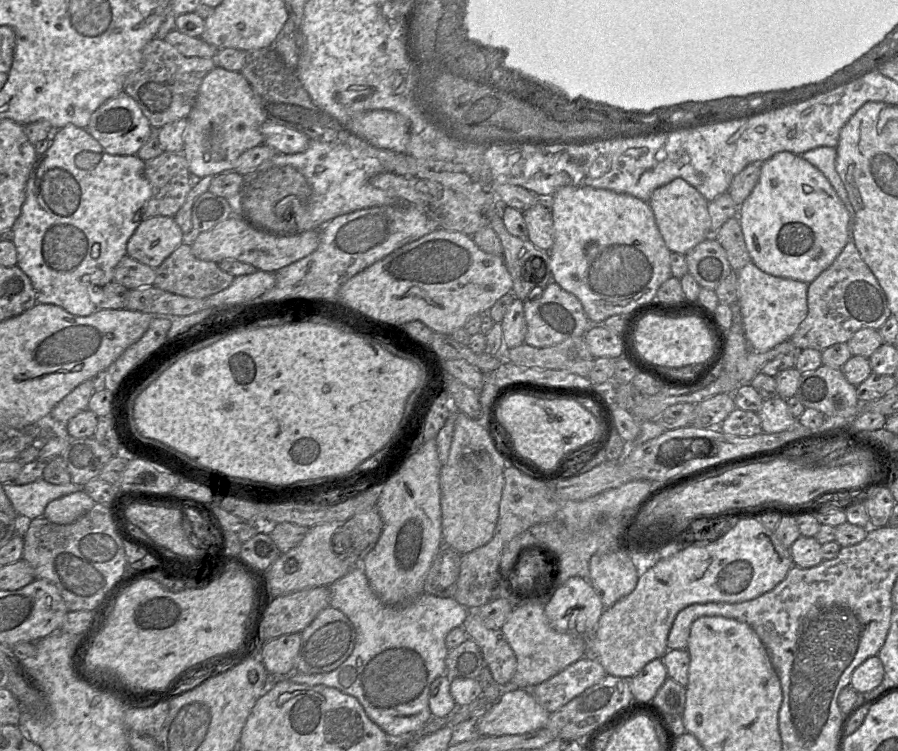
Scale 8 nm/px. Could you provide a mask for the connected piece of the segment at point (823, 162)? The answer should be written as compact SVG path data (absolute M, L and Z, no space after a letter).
M826 146L817 147L801 154L802 158L824 174L845 205L849 214L848 236L849 240L852 240L852 233L855 225L855 210L850 202L843 182L836 171L836 156L836 148Z

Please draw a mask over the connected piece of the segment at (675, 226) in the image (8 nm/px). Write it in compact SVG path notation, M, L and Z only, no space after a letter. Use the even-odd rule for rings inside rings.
M676 178L653 191L648 204L671 252L685 255L695 245L711 236L708 203L700 192L682 178Z

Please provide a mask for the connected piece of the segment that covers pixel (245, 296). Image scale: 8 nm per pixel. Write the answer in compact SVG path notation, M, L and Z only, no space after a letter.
M257 270L252 274L236 276L229 287L206 299L209 299L209 308L231 309L251 302L271 289L275 281L275 272Z

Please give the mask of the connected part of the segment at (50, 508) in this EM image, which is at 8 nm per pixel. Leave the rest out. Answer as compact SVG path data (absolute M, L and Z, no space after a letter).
M78 491L48 503L43 517L55 524L71 524L88 513L95 504L84 491Z

